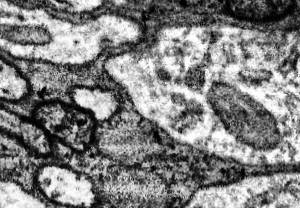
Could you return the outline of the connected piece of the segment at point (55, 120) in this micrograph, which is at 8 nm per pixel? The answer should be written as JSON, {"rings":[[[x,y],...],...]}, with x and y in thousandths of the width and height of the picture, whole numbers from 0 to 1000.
{"rings":[[[200,490],[140,500],[120,529],[113,587],[160,635],[160,654],[207,673],[253,731],[280,731],[307,683],[313,577],[267,519],[213,510]]]}

